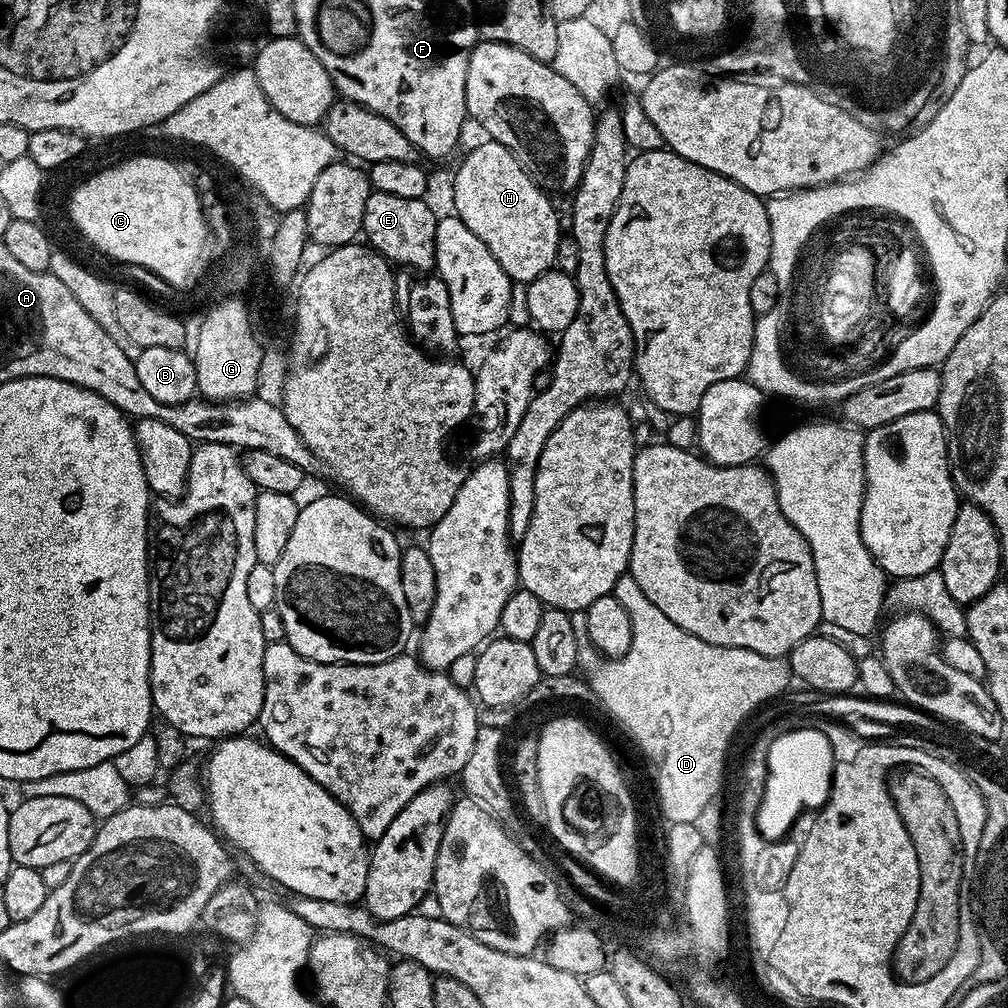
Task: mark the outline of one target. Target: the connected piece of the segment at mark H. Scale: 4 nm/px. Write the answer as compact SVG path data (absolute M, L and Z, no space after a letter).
M485 139L464 161L452 180L452 204L454 214L482 242L486 242L486 250L498 258L498 266L508 279L529 285L534 278L549 271L560 252L560 220L556 217L556 208L548 201L549 193L533 180L532 175L518 162L518 158L506 146L497 140Z

